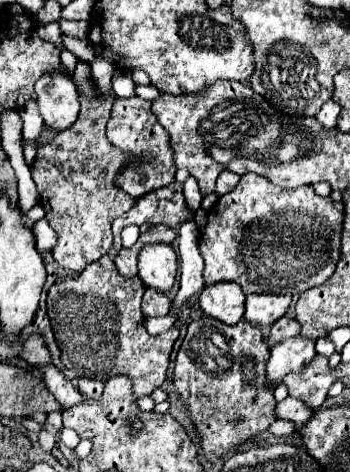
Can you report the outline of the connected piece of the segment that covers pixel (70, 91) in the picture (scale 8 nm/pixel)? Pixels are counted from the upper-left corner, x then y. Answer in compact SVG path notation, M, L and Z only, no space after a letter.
M46 73L36 81L36 103L44 125L54 131L66 131L78 119L80 103L76 83L62 73Z

